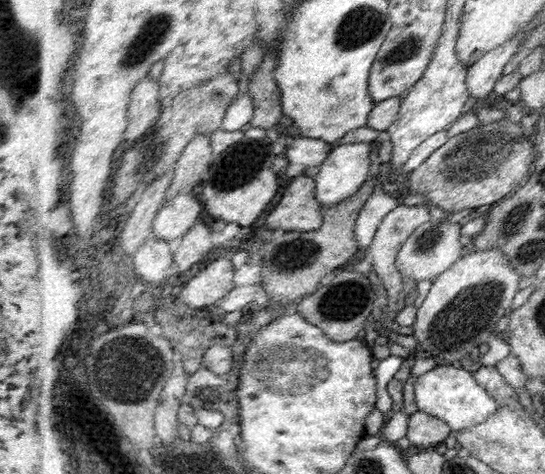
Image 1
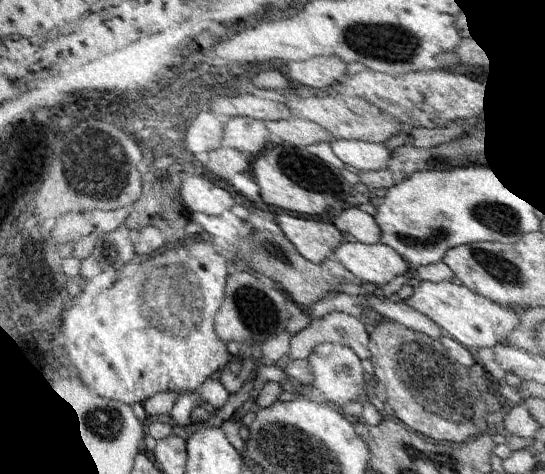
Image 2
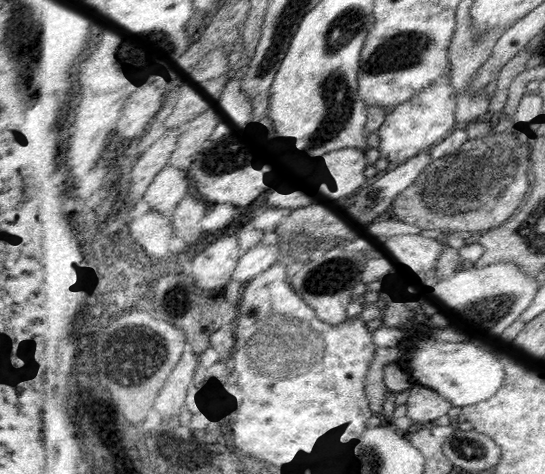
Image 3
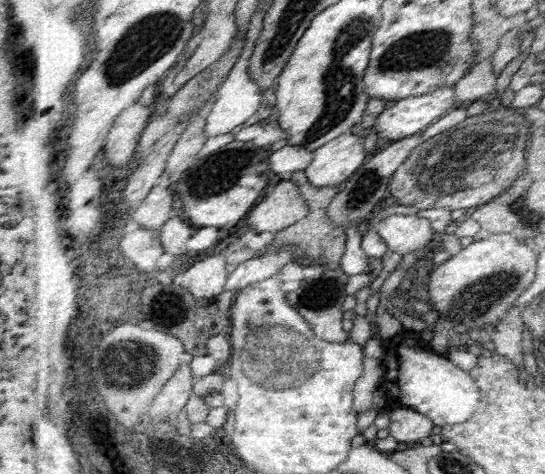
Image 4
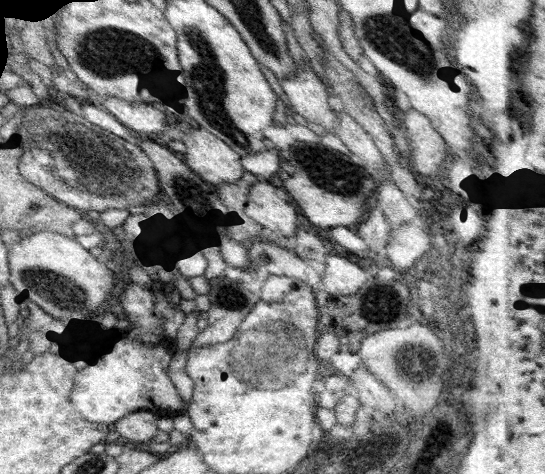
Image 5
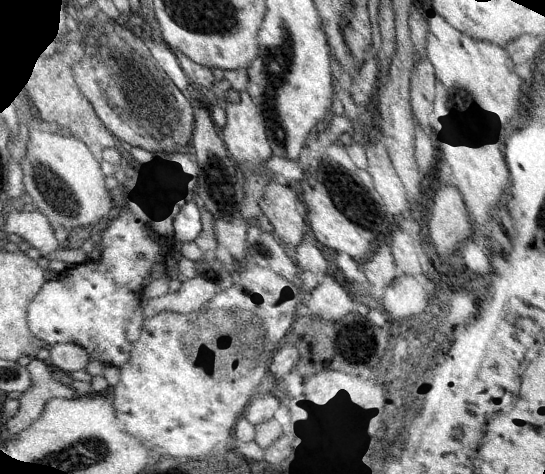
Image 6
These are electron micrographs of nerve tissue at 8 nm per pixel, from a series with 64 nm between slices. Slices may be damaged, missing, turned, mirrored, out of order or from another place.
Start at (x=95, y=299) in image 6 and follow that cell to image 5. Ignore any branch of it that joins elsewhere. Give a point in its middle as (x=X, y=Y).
(x=129, y=375)

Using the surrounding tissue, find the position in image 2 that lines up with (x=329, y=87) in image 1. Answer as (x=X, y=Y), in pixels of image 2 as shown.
(x=433, y=221)

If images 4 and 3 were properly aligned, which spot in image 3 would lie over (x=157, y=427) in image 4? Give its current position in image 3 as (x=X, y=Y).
(x=158, y=418)

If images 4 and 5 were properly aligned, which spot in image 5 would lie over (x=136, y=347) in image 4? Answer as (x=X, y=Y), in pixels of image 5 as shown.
(x=408, y=347)

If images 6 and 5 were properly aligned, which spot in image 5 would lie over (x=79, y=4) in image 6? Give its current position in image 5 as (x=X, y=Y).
(x=0, y=106)

